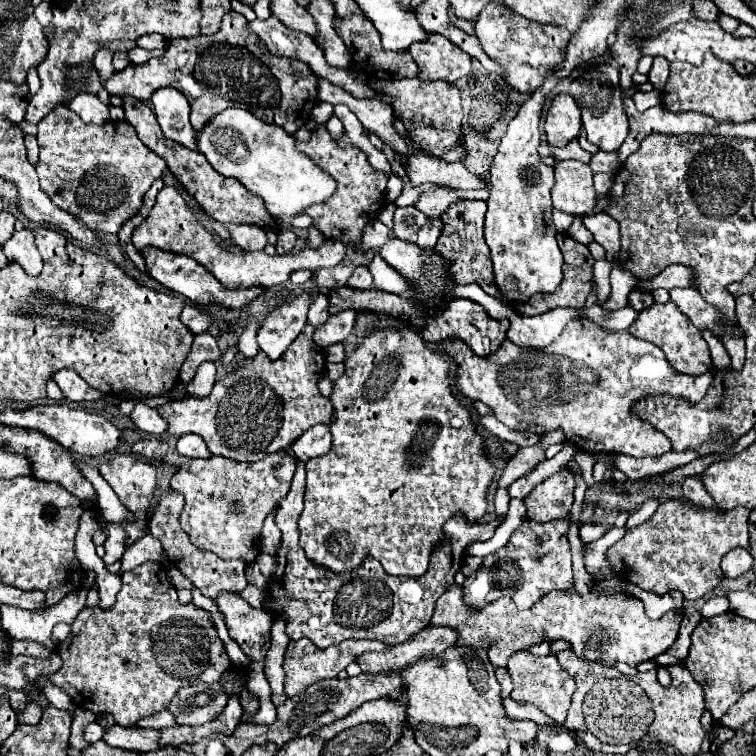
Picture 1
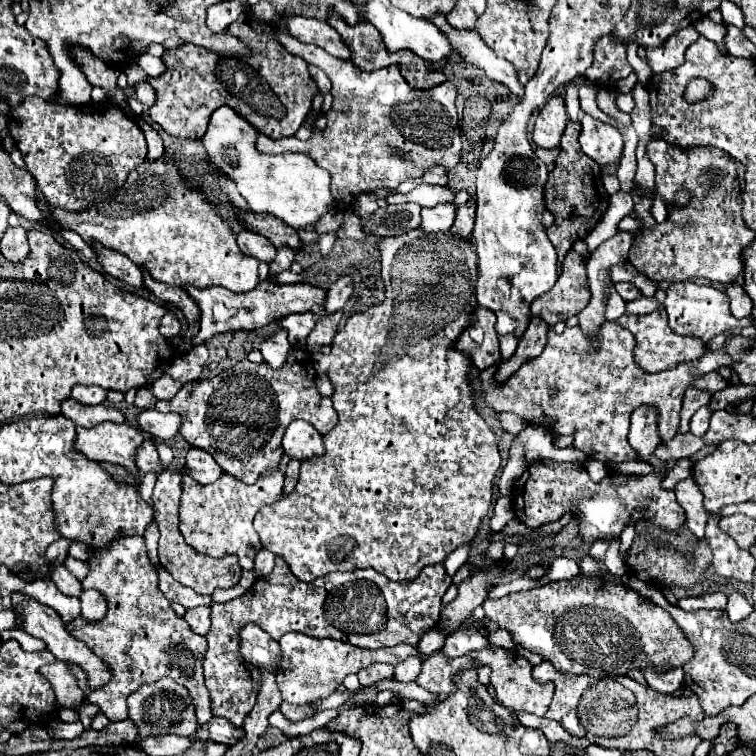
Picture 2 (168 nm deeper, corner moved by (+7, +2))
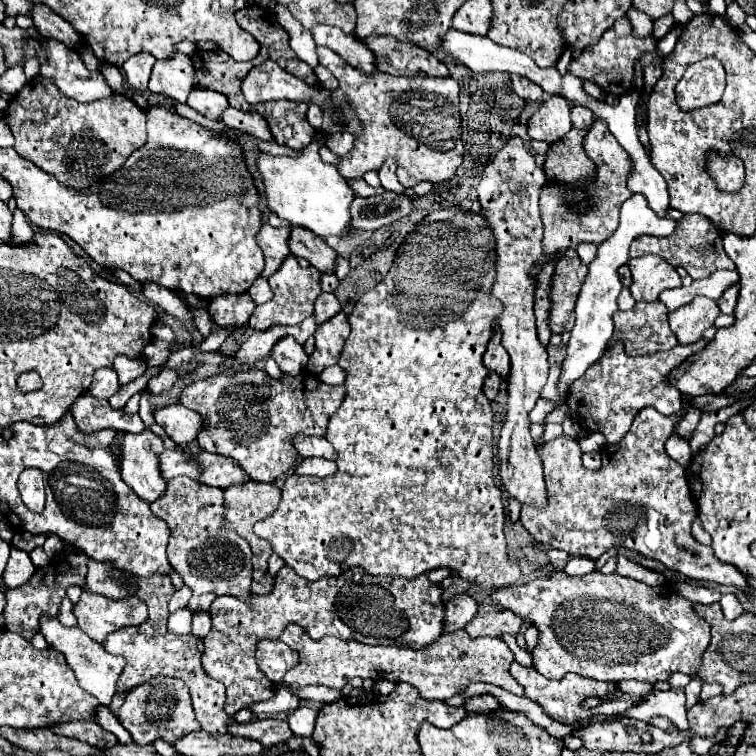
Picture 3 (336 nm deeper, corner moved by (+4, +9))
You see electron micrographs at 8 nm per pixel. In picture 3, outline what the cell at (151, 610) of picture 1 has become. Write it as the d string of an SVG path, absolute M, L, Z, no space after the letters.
M89 559L89 565L87 565L87 567L89 567L89 571L87 571L87 577L85 577L85 585L87 585L89 591L101 593L101 595L111 597L111 599L139 597L139 599L147 605L147 609L149 609L149 617L147 617L145 623L141 623L139 627L125 627L125 629L121 629L121 631L113 631L113 633L109 633L107 639L103 641L105 651L109 651L109 653L113 653L113 655L123 655L125 661L127 661L123 673L119 675L117 691L115 691L115 693L127 693L129 689L133 689L133 687L137 687L137 685L141 685L141 683L145 683L145 681L149 681L149 679L155 677L155 675L167 675L167 677L183 679L185 685L187 685L187 689L189 689L189 693L191 693L193 709L195 709L197 721L201 723L201 729L207 731L207 733L211 733L211 735L225 735L225 733L227 733L227 723L231 721L229 715L225 715L225 711L223 711L223 705L225 705L225 687L223 687L223 683L211 679L211 677L203 671L203 667L201 667L203 639L199 639L199 637L195 637L195 635L175 637L173 633L167 631L167 617L169 617L167 605L169 605L171 595L175 593L175 587L173 587L171 579L169 579L167 575L161 575L161 573L153 573L153 575L149 575L149 577L135 577L135 575L129 575L129 577L135 579L135 585L129 585L129 587L127 587L127 583L123 583L123 581L119 583L119 579L115 579L115 577L111 575L111 571L119 571L117 567L109 565L109 563L105 563L105 561L97 561L97 559Z

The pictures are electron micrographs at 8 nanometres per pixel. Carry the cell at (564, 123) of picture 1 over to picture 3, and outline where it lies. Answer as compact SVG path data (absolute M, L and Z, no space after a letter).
M561 95L547 97L529 119L529 137L547 143L555 143L557 139L563 139L571 127L569 109L571 107L565 97Z

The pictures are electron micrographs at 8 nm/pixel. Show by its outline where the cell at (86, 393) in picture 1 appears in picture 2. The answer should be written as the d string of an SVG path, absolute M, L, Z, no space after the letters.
M74 386L72 390L72 398L88 406L98 406L106 402L106 394L108 390L104 390L102 386Z

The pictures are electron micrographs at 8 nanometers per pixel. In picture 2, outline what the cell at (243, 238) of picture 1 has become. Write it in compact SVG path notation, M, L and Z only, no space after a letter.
M242 230L238 234L238 246L246 254L250 254L262 262L268 262L268 264L274 260L274 254L276 254L276 248L272 242L268 242L268 238L264 238L262 234L250 232L250 230Z

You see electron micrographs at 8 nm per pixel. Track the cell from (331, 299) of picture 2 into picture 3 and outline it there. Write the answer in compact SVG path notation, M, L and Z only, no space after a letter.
M323 291L323 293L317 297L317 303L315 303L315 319L317 319L319 325L321 325L323 321L331 319L333 315L337 315L339 311L341 311L341 303L339 303L339 299L335 297L335 293Z

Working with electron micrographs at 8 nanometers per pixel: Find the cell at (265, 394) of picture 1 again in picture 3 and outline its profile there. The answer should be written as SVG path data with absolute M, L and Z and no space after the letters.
M255 367L237 373L219 373L183 387L179 403L197 411L203 419L197 435L201 449L235 459L253 481L275 481L299 457L291 445L291 437L295 433L323 437L329 417L345 395L345 387L307 389L303 379L315 379L315 375L301 371L299 377L285 373L281 379L273 379L267 371Z

